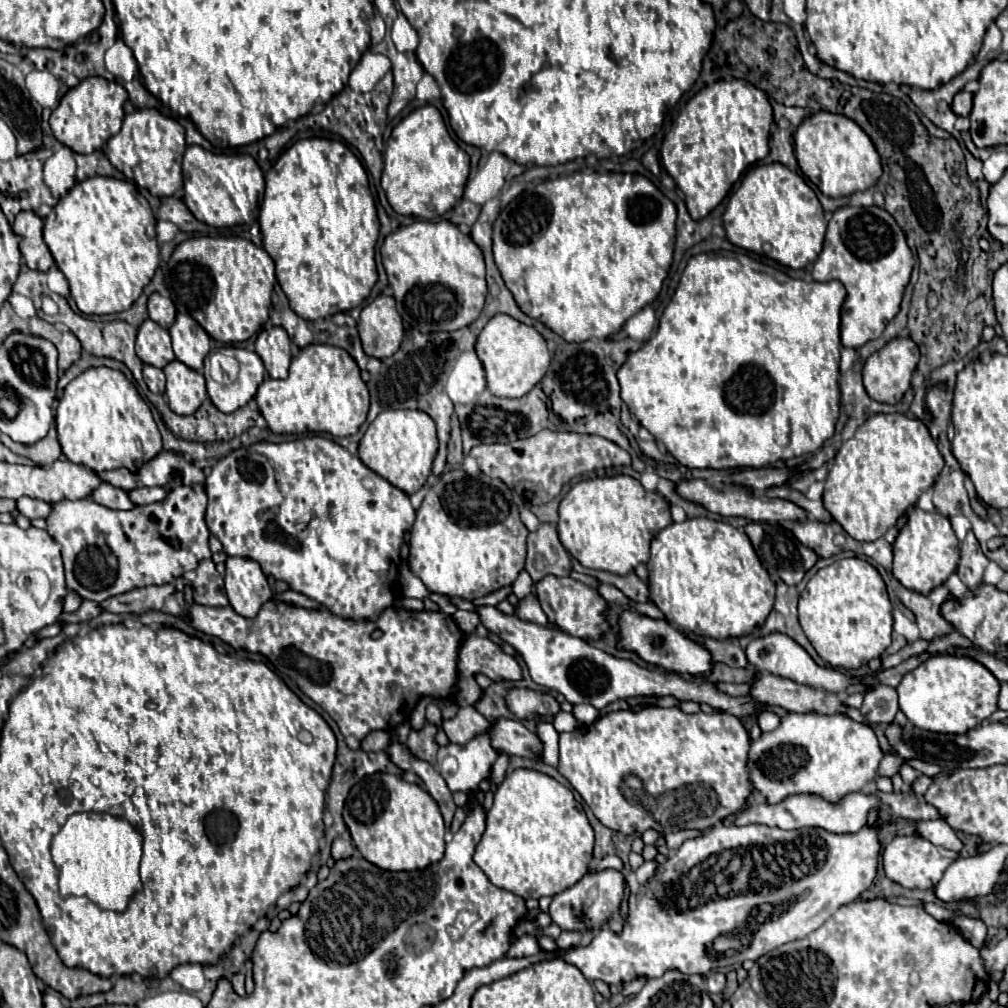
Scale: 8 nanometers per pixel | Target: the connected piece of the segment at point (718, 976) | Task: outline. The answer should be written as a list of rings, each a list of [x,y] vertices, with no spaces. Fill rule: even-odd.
[[[710,973],[710,975],[708,975],[708,979],[706,979],[708,993],[722,993],[722,989],[724,989],[724,983],[726,983],[726,977],[724,977],[724,973]]]

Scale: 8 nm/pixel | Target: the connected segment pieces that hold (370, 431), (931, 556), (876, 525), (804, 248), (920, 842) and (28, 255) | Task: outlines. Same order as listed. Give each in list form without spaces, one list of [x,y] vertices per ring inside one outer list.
[[[388,409],[388,411],[382,411],[368,425],[364,437],[360,439],[358,457],[374,473],[388,479],[394,487],[398,487],[406,495],[412,495],[426,483],[436,451],[438,451],[436,427],[434,427],[434,421],[424,411]]]
[[[912,507],[908,513],[908,523],[900,529],[894,541],[894,577],[904,587],[926,595],[956,571],[958,559],[960,541],[954,535],[950,519],[938,511],[922,511],[920,507]]]
[[[876,413],[868,417],[856,429],[854,437],[844,441],[838,449],[824,487],[824,507],[856,541],[876,541],[896,525],[896,519],[918,501],[920,493],[932,487],[942,467],[944,459],[930,437],[928,427],[920,419],[910,419],[904,413]]]
[[[766,163],[748,169],[740,187],[730,195],[722,219],[730,243],[754,253],[762,251],[762,243],[769,243],[772,250],[764,255],[790,269],[802,269],[814,263],[822,251],[826,233],[824,209],[804,177],[782,163]]]
[[[912,835],[912,837],[896,837],[884,849],[882,861],[884,861],[884,871],[886,871],[888,879],[892,879],[908,889],[930,889],[940,881],[942,873],[946,871],[946,867],[952,861],[956,861],[956,857],[958,857],[958,853],[944,849],[944,847],[936,847],[920,835]]]
[[[20,211],[14,219],[14,233],[22,235],[20,241],[20,253],[24,257],[24,263],[30,269],[48,271],[54,265],[52,253],[48,245],[42,239],[42,217],[38,217],[34,211]]]

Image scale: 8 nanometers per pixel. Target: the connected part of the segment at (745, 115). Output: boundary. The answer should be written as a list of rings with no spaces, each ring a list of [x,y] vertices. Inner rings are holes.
[[[742,79],[718,80],[696,93],[666,133],[660,159],[686,195],[694,221],[704,219],[732,191],[740,175],[768,155],[772,107],[764,91]]]

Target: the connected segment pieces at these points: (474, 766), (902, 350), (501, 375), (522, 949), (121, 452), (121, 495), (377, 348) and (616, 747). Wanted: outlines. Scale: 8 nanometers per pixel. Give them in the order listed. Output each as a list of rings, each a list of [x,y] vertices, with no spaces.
[[[478,735],[466,745],[448,743],[438,749],[438,771],[448,783],[450,791],[476,791],[484,777],[488,777],[498,751],[492,749],[490,737]]]
[[[906,337],[906,339],[892,339],[888,341],[880,351],[872,353],[866,361],[864,361],[864,369],[862,369],[862,381],[864,381],[864,387],[866,387],[866,393],[874,399],[874,401],[880,401],[880,403],[898,403],[904,393],[910,389],[910,379],[912,379],[912,373],[918,365],[918,359],[920,359],[920,351],[918,351],[918,345]]]
[[[494,315],[480,331],[476,341],[476,353],[484,365],[488,389],[496,397],[522,397],[526,395],[548,371],[550,351],[546,339],[532,327],[510,319],[510,315]]]
[[[522,935],[516,943],[512,943],[512,947],[508,949],[506,957],[530,957],[530,955],[536,955],[538,951],[540,951],[540,947],[538,947],[536,937]]]
[[[92,367],[72,379],[56,409],[56,429],[62,453],[96,473],[128,467],[138,469],[162,451],[160,431],[136,387],[124,373],[108,367]]]
[[[102,483],[100,487],[96,487],[92,493],[90,493],[90,499],[94,499],[96,503],[100,505],[106,505],[110,509],[132,509],[134,505],[130,503],[126,491],[118,489],[118,487],[112,487],[110,483]]]
[[[378,295],[366,305],[358,319],[358,333],[366,355],[376,359],[394,355],[404,337],[402,317],[394,307],[394,297]]]
[[[646,705],[640,711],[630,711],[630,709],[620,709],[620,711],[610,711],[602,717],[598,717],[592,725],[586,727],[578,727],[570,733],[560,733],[560,763],[558,763],[558,771],[570,781],[570,785],[582,795],[582,799],[586,801],[586,805],[592,809],[592,813],[596,815],[596,819],[606,825],[612,831],[624,833],[624,835],[640,835],[646,829],[654,829],[660,835],[664,833],[672,833],[672,831],[680,831],[680,829],[706,829],[706,827],[714,827],[718,825],[724,817],[736,813],[742,809],[746,797],[750,795],[750,779],[748,779],[748,771],[746,771],[746,755],[750,749],[750,737],[748,731],[744,729],[742,721],[734,715],[726,715],[726,713],[684,713],[680,707],[658,707],[658,705]]]

